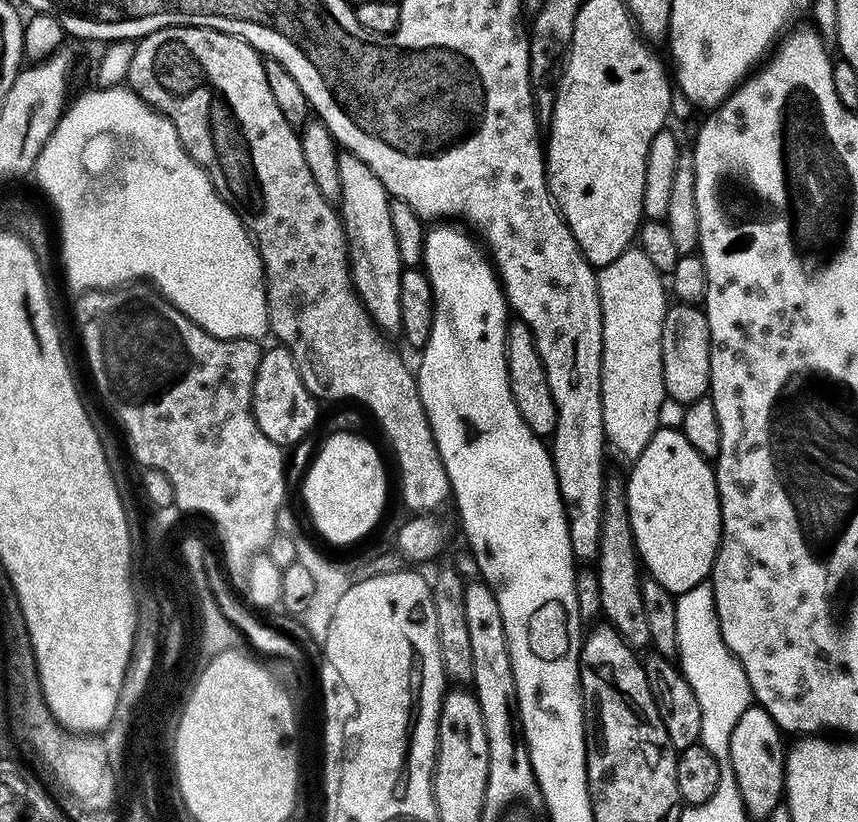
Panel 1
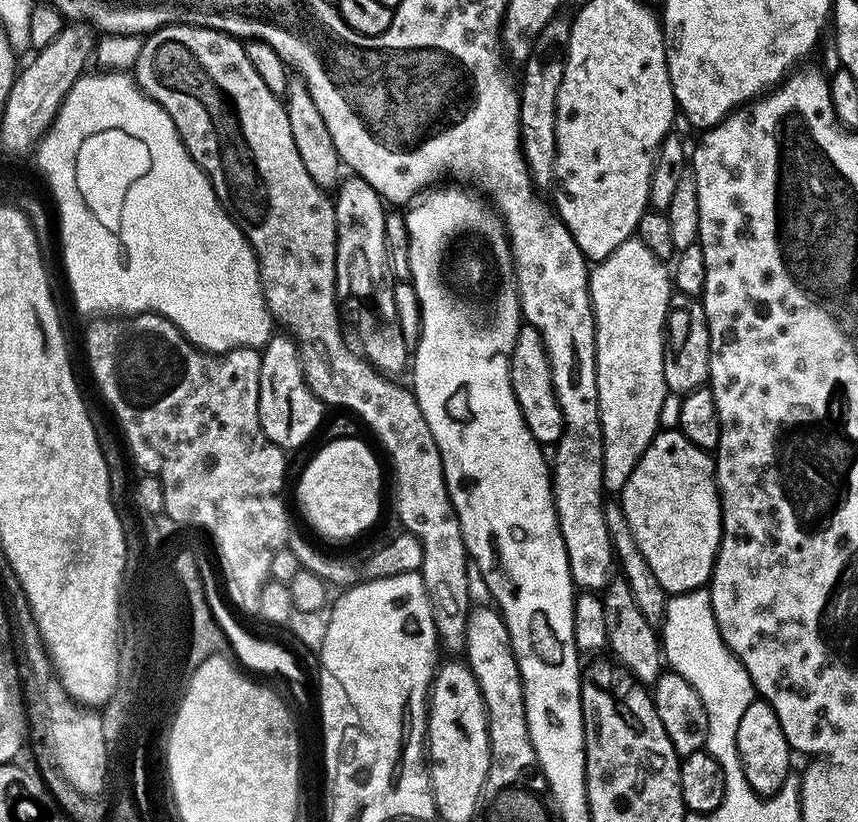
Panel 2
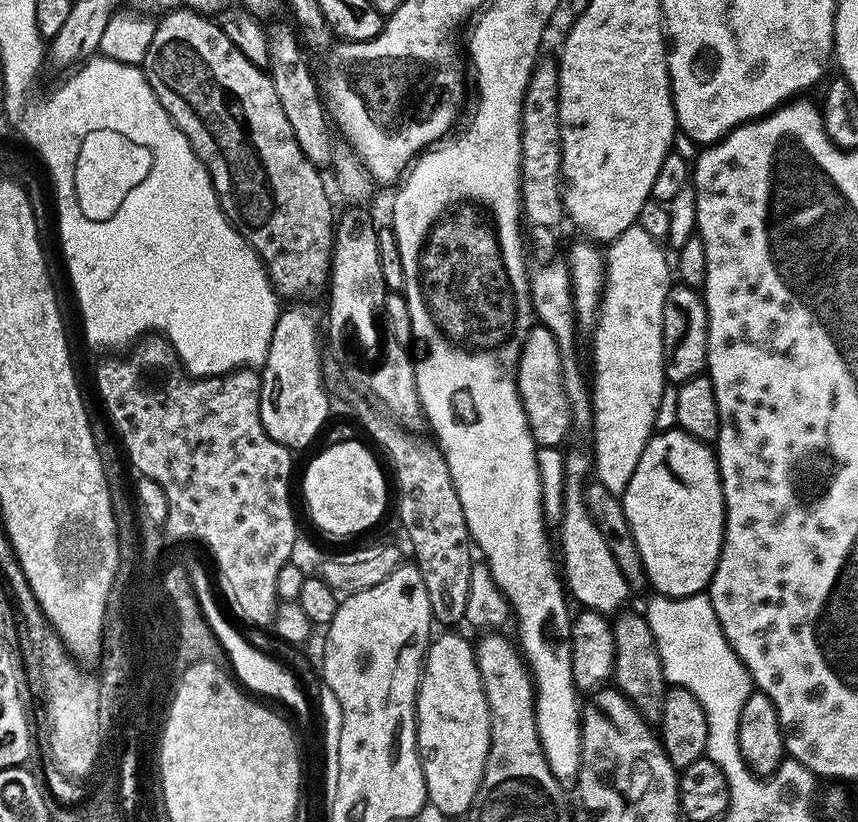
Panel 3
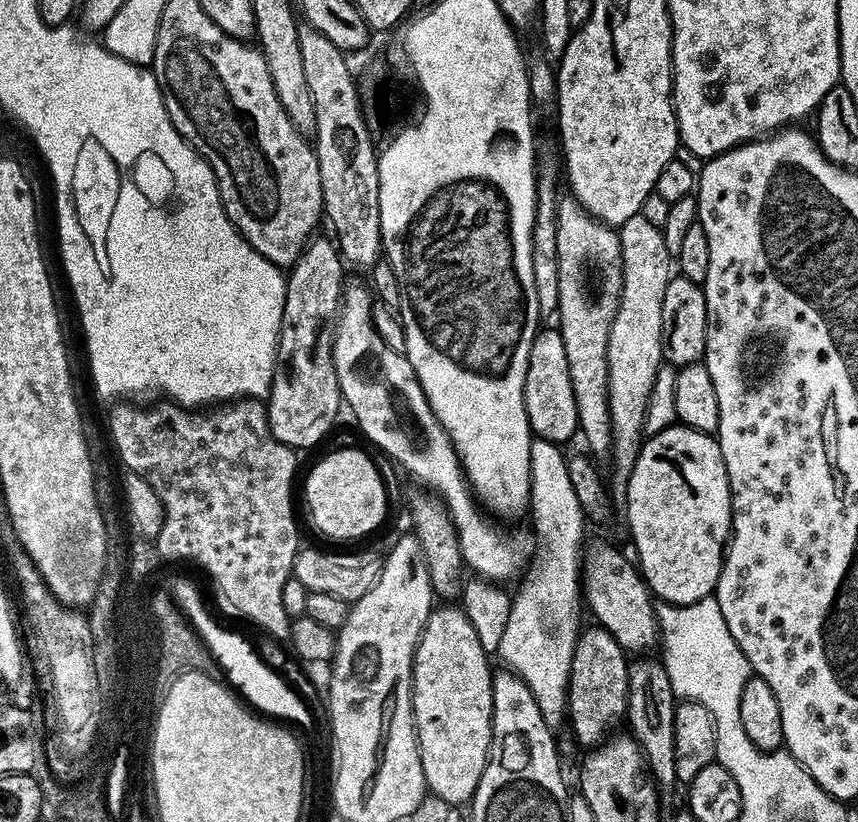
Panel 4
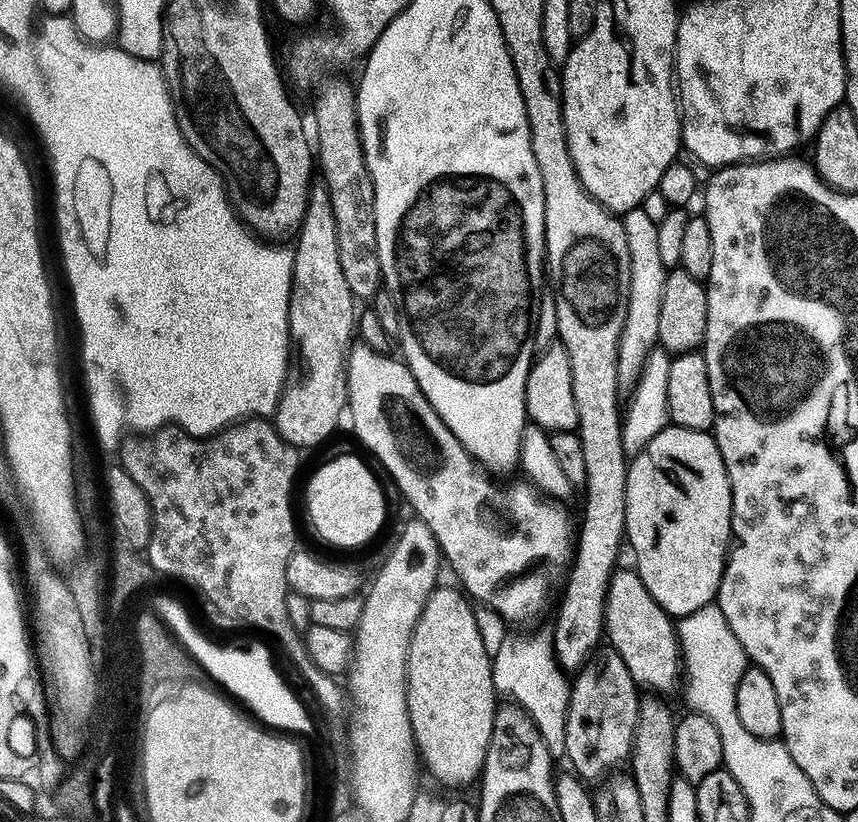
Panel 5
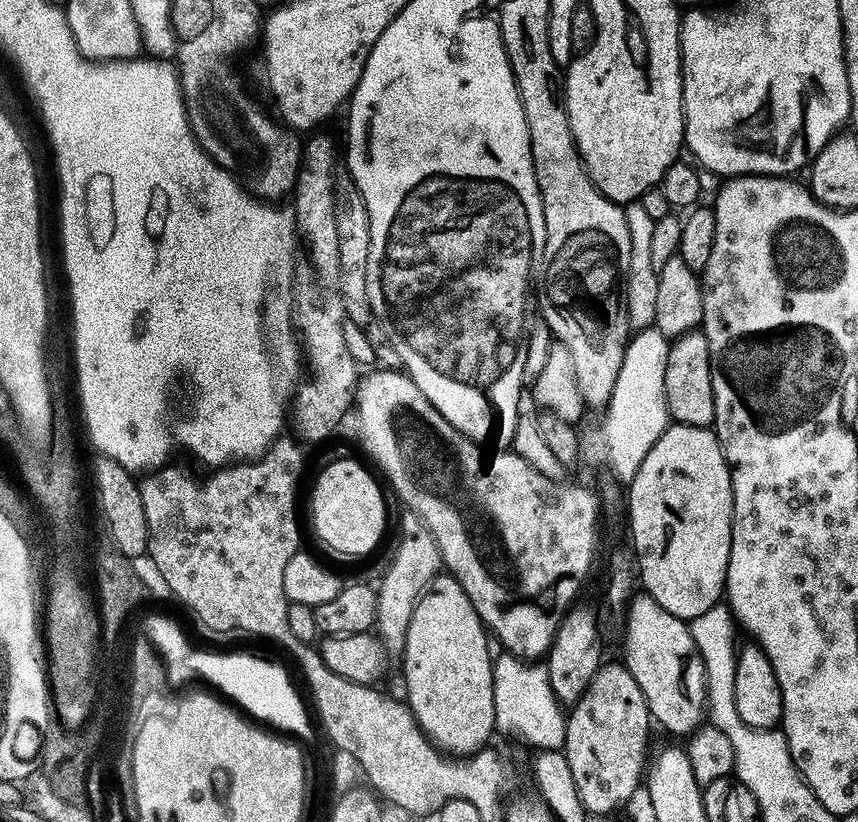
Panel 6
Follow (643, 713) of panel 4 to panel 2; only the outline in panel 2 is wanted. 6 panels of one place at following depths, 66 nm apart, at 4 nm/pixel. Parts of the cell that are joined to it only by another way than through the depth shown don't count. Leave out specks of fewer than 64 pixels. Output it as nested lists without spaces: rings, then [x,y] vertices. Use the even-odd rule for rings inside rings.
[[[622,578],[616,579],[609,583],[602,594],[606,610],[608,648],[610,652],[613,652],[611,655],[614,657],[615,663],[619,664],[621,668],[625,668],[640,684],[651,686],[660,677],[666,664],[662,655],[662,636],[657,625],[646,622],[642,610],[638,610],[638,602],[634,602],[634,596],[630,592],[627,581]]]

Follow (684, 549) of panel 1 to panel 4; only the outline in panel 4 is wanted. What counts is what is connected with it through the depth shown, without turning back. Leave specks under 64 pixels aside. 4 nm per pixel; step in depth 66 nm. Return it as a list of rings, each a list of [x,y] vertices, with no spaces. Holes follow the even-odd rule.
[[[683,426],[663,428],[661,432],[651,433],[640,445],[640,453],[634,462],[634,470],[628,479],[626,499],[628,499],[628,528],[632,531],[630,540],[636,546],[638,568],[653,597],[659,598],[666,604],[689,604],[713,595],[716,591],[716,583],[720,577],[720,567],[724,564],[726,545],[732,530],[732,491],[728,485],[726,466],[722,462],[722,450],[720,449],[719,439],[715,435]]]

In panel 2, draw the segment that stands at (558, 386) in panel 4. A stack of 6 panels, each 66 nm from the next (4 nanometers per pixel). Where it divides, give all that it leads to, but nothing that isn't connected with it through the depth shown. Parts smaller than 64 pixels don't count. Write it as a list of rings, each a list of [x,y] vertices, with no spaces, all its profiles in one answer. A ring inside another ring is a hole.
[[[521,323],[518,338],[514,342],[512,358],[508,361],[508,369],[514,398],[522,410],[522,418],[526,422],[530,434],[535,438],[537,444],[554,446],[564,433],[564,418],[556,397],[548,351],[542,340],[542,334],[533,324]]]

